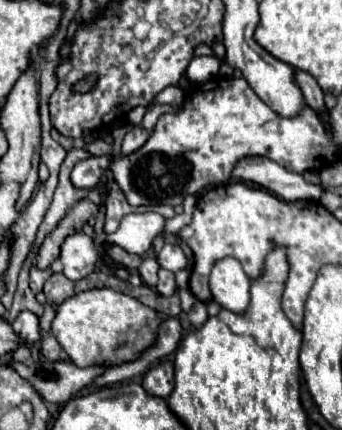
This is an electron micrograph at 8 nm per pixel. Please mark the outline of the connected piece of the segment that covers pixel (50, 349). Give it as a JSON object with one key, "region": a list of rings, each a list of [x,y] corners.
{"region":[[[44,336],[42,338],[42,350],[40,350],[48,360],[58,360],[60,354],[60,344],[56,342],[54,336]]]}

